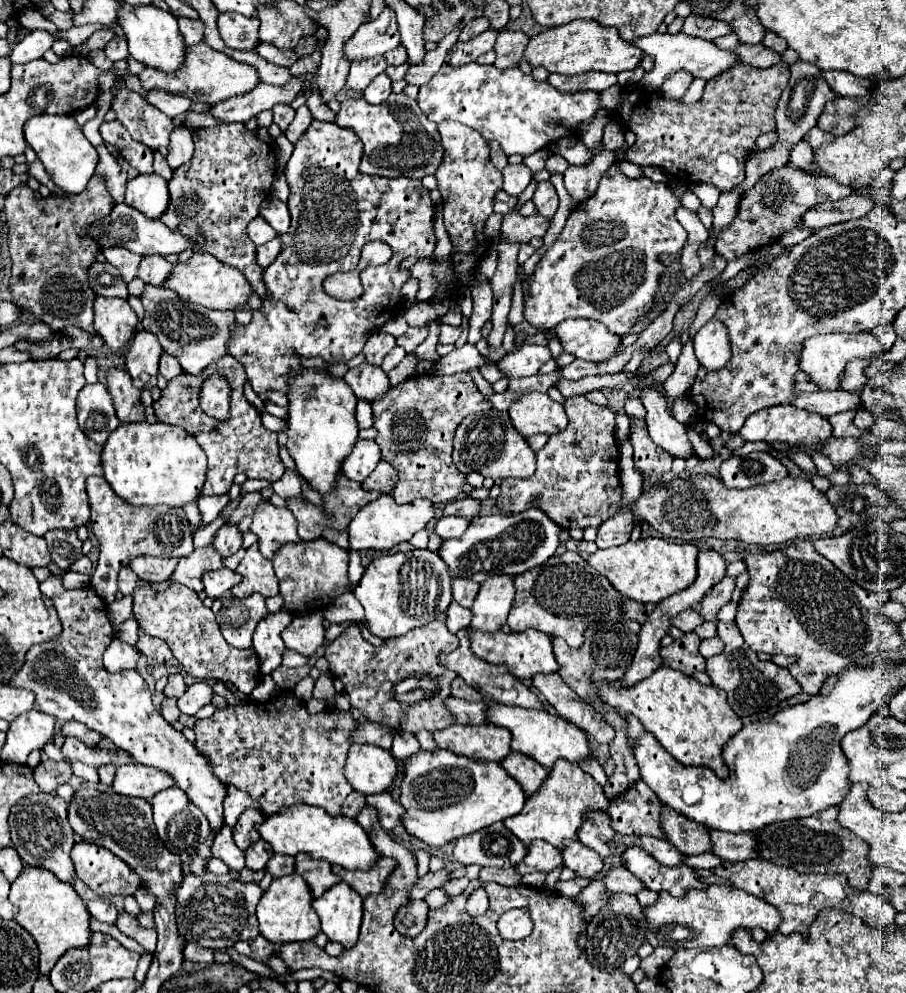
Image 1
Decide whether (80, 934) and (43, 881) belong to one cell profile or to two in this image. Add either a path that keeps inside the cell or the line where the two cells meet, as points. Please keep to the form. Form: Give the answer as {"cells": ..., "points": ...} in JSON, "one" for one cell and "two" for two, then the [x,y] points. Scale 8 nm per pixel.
{"cells":"one","points":[[60,906]]}

